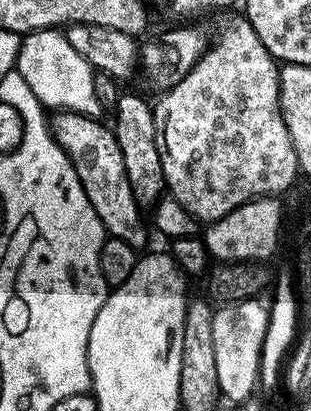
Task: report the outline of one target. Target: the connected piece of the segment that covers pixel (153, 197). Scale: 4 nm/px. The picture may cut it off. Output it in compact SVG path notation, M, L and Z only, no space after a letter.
M121 94L114 110L114 134L118 141L118 149L122 149L122 165L126 165L126 181L130 181L132 196L142 209L155 208L165 198L164 174L162 173L162 157L156 144L156 126L154 125L153 104L147 103L140 95Z

